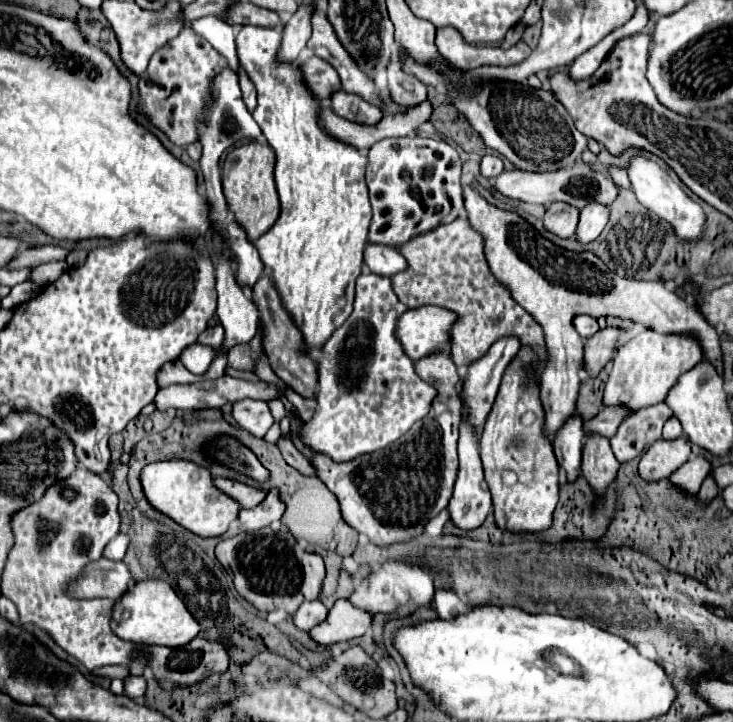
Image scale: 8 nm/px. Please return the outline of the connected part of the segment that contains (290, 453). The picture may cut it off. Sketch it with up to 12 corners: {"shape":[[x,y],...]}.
{"shape":[[279,440],[289,466],[305,476],[317,476],[311,460],[291,440]]}

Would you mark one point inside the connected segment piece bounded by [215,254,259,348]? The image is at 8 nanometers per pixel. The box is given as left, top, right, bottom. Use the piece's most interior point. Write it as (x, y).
(237, 313)

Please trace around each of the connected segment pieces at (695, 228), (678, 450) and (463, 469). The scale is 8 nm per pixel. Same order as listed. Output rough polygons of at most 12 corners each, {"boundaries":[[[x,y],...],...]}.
{"boundaries":[[[641,156],[627,172],[637,200],[685,242],[703,240],[705,212]],[[657,440],[639,462],[639,476],[657,482],[689,460],[683,440]],[[465,420],[459,474],[447,510],[461,530],[491,512],[479,432]]]}

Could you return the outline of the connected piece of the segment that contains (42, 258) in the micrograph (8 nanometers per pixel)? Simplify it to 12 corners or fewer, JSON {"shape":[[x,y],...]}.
{"shape":[[45,244],[21,250],[11,268],[65,260],[67,248]]}

